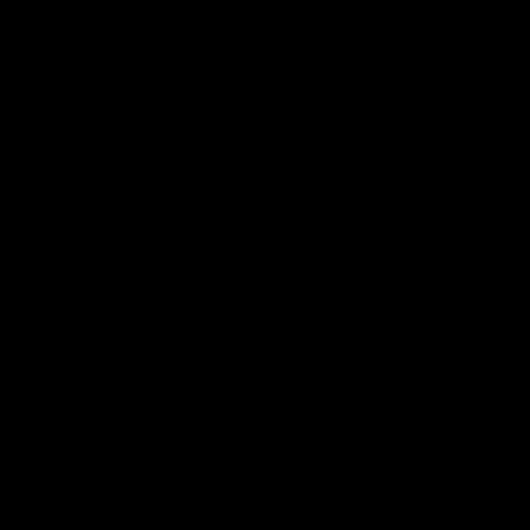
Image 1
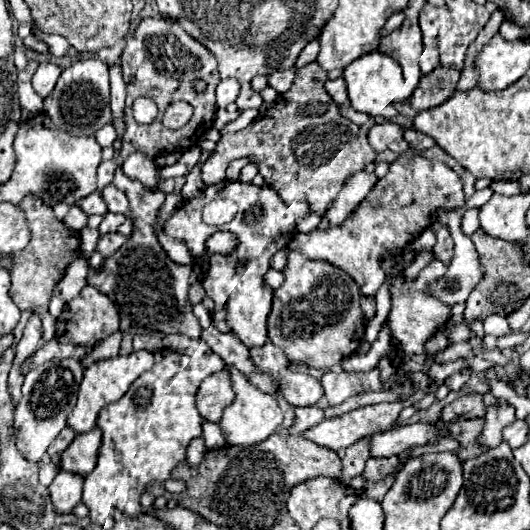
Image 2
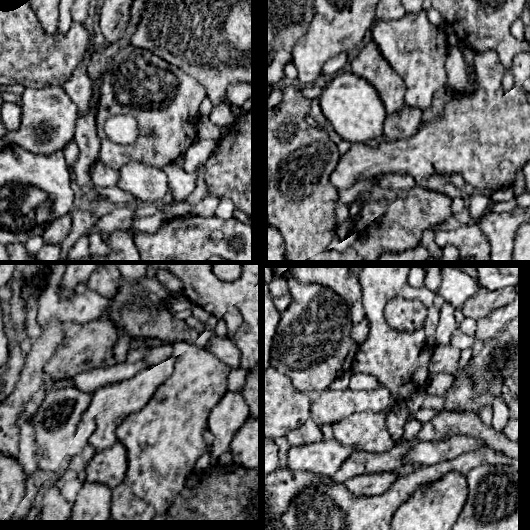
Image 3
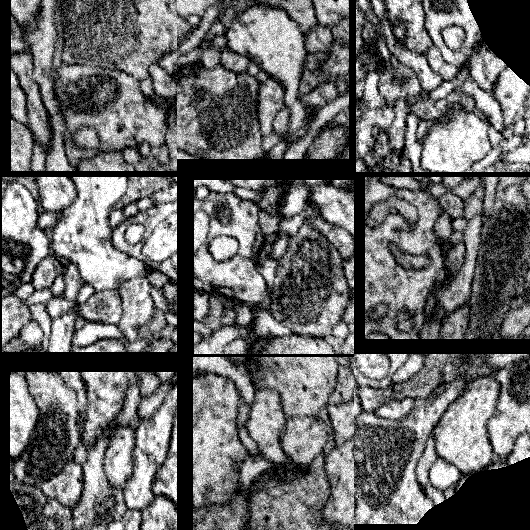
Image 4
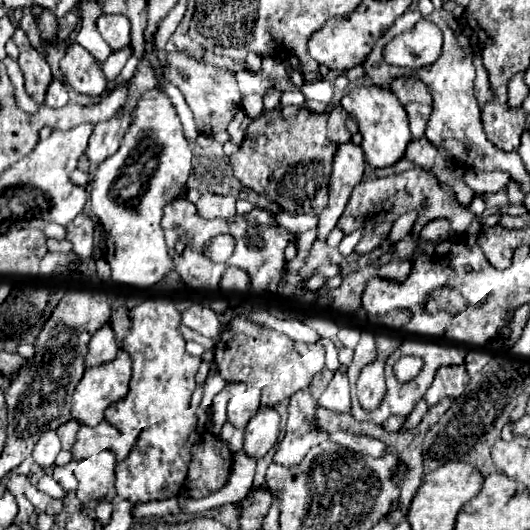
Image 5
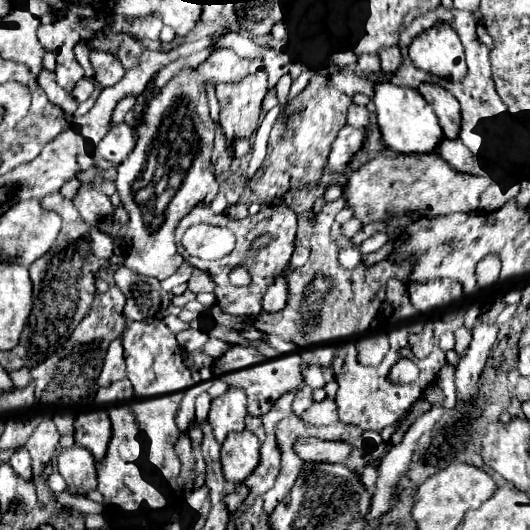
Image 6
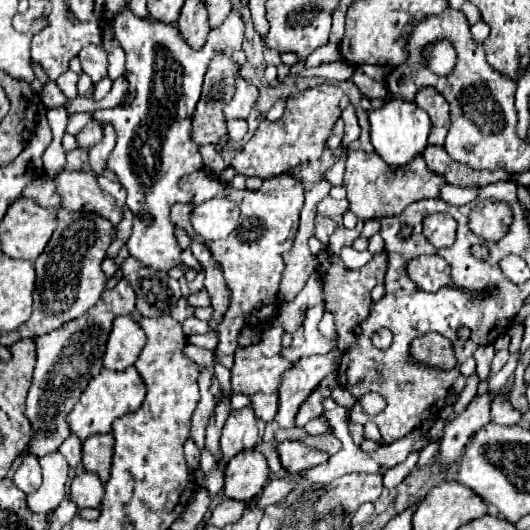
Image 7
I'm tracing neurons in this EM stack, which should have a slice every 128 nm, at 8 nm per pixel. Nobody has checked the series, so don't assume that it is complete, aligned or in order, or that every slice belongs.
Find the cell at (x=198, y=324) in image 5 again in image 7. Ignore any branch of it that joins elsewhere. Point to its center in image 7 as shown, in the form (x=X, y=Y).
(x=193, y=327)

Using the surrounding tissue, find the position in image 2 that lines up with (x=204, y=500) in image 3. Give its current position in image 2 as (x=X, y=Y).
(x=194, y=478)

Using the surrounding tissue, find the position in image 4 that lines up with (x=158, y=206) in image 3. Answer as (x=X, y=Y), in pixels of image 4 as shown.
(x=128, y=203)

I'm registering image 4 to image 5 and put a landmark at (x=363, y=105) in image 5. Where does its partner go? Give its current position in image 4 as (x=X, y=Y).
(x=253, y=39)

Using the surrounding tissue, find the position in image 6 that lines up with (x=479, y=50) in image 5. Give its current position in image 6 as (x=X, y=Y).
(x=495, y=47)

